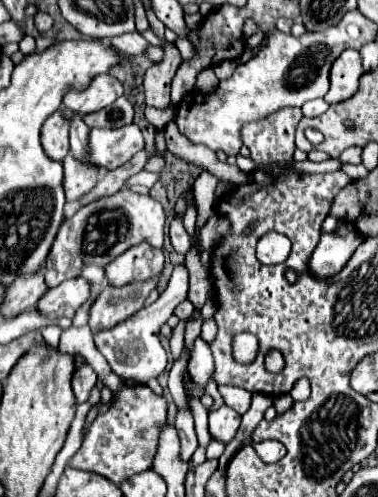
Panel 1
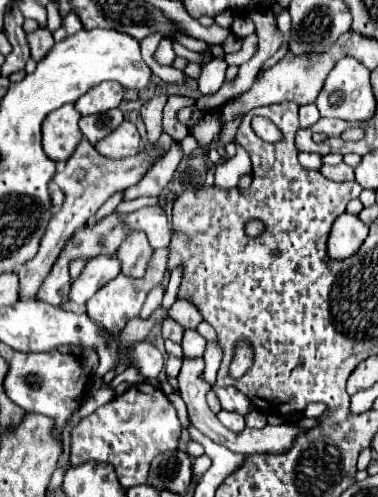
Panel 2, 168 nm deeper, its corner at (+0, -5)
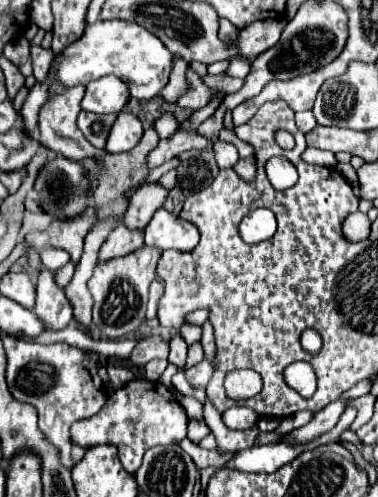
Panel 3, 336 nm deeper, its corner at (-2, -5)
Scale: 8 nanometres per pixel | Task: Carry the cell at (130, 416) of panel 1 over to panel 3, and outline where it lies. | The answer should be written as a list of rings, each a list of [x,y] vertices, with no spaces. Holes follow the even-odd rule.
[[[131,380],[117,392],[113,392],[105,406],[91,418],[77,420],[71,426],[71,440],[83,448],[91,448],[97,444],[115,444],[119,448],[121,464],[127,472],[135,474],[141,466],[143,454],[157,444],[175,444],[187,436],[189,418],[181,404],[175,400],[171,390],[167,390],[161,382],[151,380]]]

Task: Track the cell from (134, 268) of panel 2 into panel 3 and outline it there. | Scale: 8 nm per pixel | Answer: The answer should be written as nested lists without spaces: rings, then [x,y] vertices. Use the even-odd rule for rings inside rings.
[[[149,182],[137,188],[129,200],[129,208],[125,212],[125,224],[129,228],[145,228],[153,214],[163,206],[169,190],[159,186],[159,182]]]

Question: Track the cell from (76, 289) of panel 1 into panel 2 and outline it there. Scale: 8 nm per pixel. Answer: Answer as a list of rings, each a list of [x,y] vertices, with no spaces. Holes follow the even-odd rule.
[[[97,256],[87,262],[83,274],[73,280],[69,290],[69,302],[75,304],[87,304],[87,300],[99,290],[99,286],[105,286],[111,278],[115,278],[121,272],[119,260],[115,256]]]

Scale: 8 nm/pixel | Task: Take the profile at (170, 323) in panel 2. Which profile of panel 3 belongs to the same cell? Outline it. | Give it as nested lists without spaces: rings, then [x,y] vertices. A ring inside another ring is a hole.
[[[181,336],[171,338],[171,352],[169,352],[169,364],[177,366],[177,370],[185,368],[185,358],[187,358],[187,344]]]

